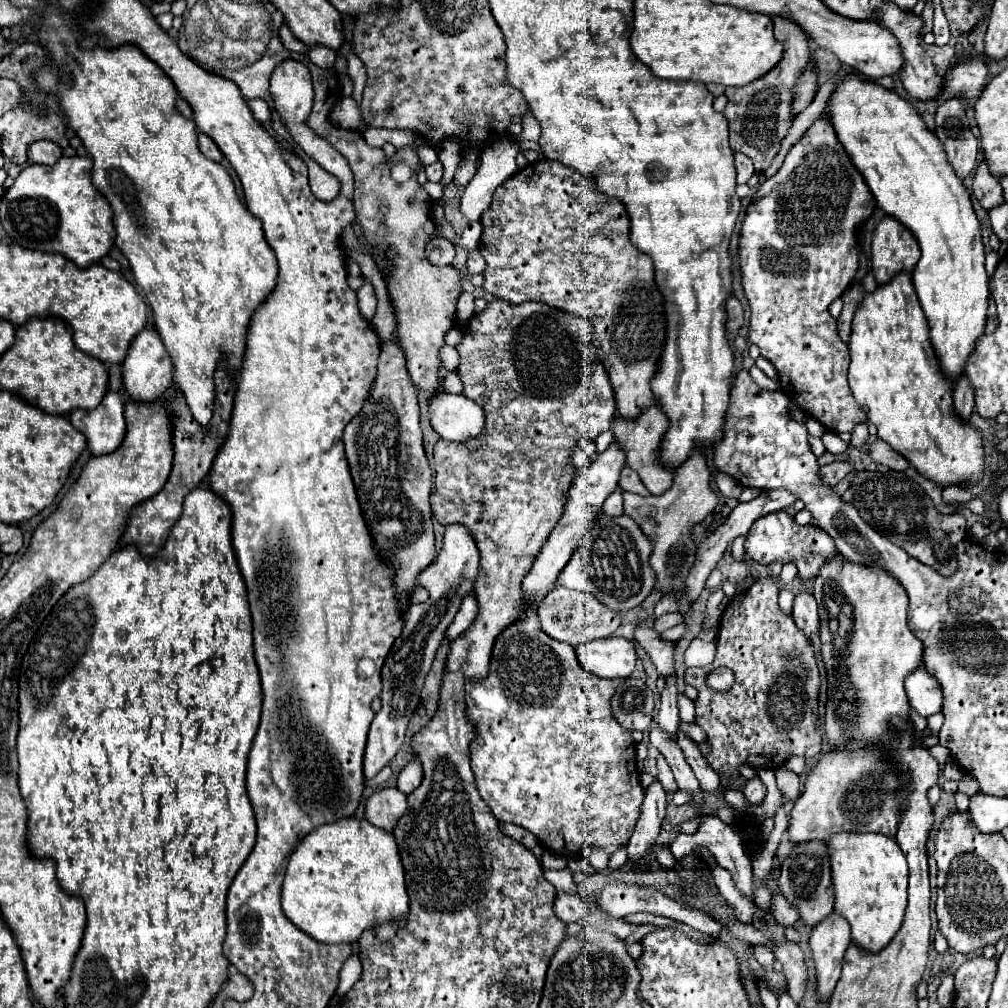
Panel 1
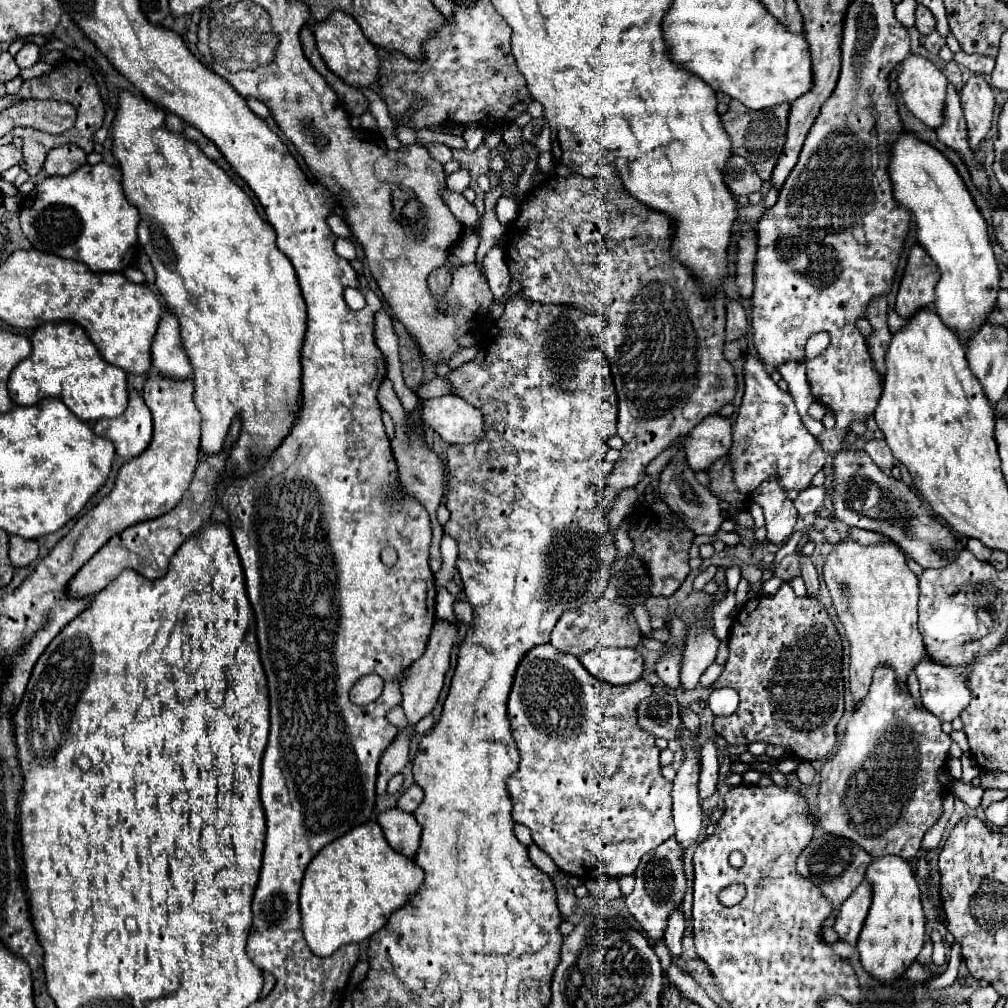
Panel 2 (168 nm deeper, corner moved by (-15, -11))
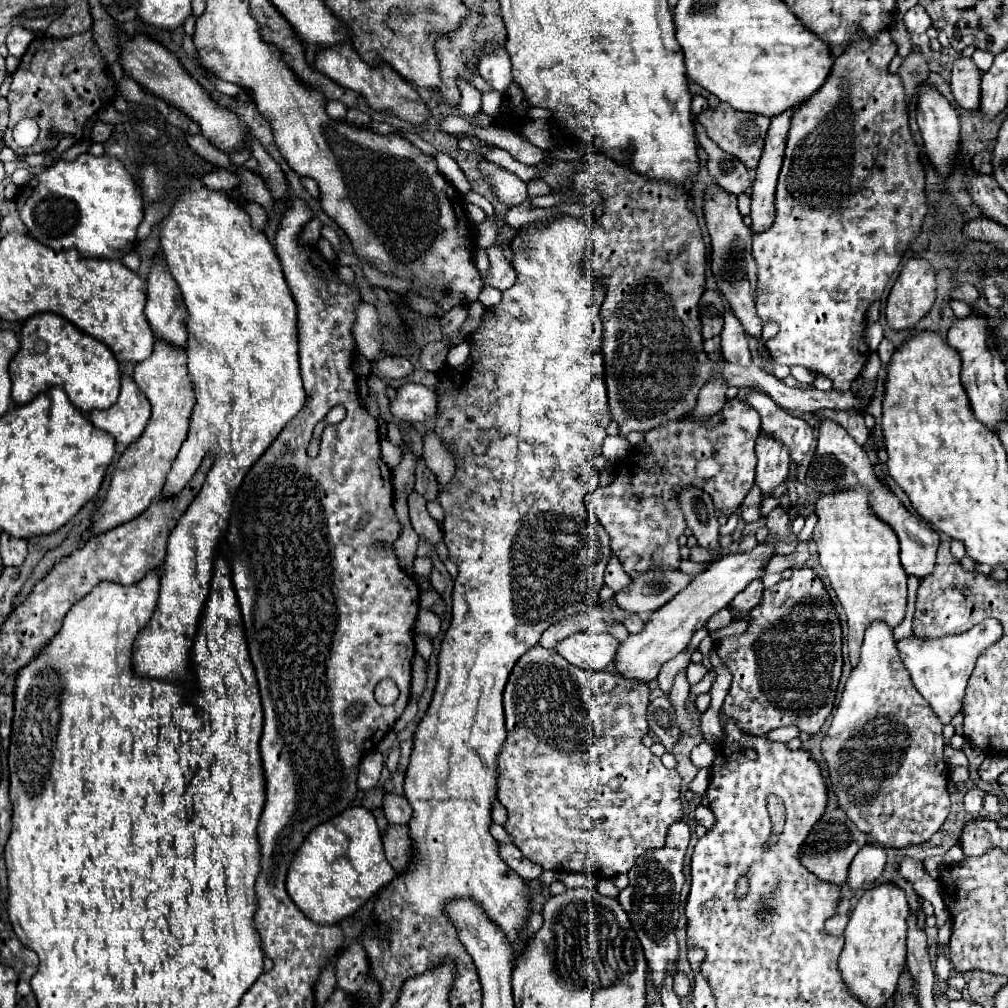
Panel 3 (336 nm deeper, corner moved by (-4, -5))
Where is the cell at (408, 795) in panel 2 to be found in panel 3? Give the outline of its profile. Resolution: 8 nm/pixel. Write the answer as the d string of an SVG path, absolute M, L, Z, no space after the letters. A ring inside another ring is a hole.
M385 794L383 810L385 810L385 818L389 824L405 826L405 824L409 824L409 820L413 816L413 810L411 810L407 798L395 796L395 794Z

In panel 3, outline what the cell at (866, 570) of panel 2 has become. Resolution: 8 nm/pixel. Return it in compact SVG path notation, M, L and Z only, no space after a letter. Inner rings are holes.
M867 486L819 496L815 514L819 520L809 540L817 544L821 566L845 608L849 620L849 658L855 666L859 662L859 648L867 624L879 618L897 626L905 616L907 576L899 562L899 540L895 530L873 512Z

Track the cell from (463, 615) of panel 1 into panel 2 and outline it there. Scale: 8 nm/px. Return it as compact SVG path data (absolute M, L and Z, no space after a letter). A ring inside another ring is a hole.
M458 600L458 602L454 602L454 612L456 612L456 616L466 624L466 628L472 626L474 610L472 610L472 606L470 606L466 600Z

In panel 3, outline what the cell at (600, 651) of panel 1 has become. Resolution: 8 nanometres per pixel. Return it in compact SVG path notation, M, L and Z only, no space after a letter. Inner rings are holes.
M575 632L557 644L557 654L569 664L587 670L605 670L617 652L619 642L611 634Z

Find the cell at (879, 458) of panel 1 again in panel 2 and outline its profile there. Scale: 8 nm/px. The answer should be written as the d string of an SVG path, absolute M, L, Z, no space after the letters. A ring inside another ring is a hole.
M870 440L864 444L864 450L868 452L868 456L874 460L874 464L882 470L892 470L894 468L894 456L892 450L888 448L888 444L884 440Z

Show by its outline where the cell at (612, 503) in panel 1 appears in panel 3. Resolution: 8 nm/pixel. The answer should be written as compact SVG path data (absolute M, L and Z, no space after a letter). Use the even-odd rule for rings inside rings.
M613 556L613 558L609 560L607 568L605 568L605 586L609 586L609 588L613 588L615 592L619 592L619 590L623 590L629 582L631 582L631 578L625 574L621 562Z

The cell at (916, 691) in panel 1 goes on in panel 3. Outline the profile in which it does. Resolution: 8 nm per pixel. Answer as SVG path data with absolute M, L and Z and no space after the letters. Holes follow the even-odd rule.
M983 620L975 628L961 632L961 634L925 638L925 640L911 634L897 642L901 660L905 662L915 688L919 690L919 694L925 700L929 700L929 704L933 706L935 714L941 718L943 724L949 724L949 720L961 710L967 680L975 668L975 660L977 660L979 652L985 646L997 642L999 638L1001 638L1001 624L997 624L997 620Z

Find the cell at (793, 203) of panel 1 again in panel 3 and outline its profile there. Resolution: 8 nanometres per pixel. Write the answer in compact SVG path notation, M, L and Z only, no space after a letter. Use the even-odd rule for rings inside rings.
M889 30L881 32L875 42L869 40L857 40L851 44L851 48L845 50L835 60L833 72L829 80L823 84L821 92L813 96L813 100L807 100L801 108L797 108L791 116L791 128L787 136L787 150L785 150L785 160L783 168L779 174L779 184L777 184L777 196L775 196L775 206L777 206L777 220L773 228L769 228L763 234L753 236L753 256L759 266L759 296L757 296L757 314L761 316L763 324L777 322L779 324L779 334L771 340L767 340L767 350L771 358L779 364L787 366L803 366L815 374L823 374L833 380L835 390L849 390L851 382L859 376L863 370L867 356L869 356L869 346L865 342L865 312L871 306L871 302L879 300L891 274L897 270L909 242L921 232L923 218L927 214L927 200L925 200L925 172L919 162L919 150L917 144L913 142L913 136L909 132L907 124L907 100L905 100L905 90L901 84L899 74L889 72L889 64L893 56L897 54L895 44L889 38Z

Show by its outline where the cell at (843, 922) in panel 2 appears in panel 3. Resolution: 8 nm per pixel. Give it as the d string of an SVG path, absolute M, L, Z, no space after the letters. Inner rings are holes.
M865 846L851 862L847 886L857 894L857 890L863 890L881 876L883 868L887 864L887 850L879 846Z

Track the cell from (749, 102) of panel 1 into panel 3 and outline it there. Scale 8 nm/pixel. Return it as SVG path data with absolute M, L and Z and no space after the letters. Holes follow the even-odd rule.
M721 102L717 108L707 108L703 114L697 116L699 122L705 126L707 136L727 154L731 154L733 158L741 160L747 170L755 170L763 152L763 142L765 142L765 134L769 128L769 118L765 116L749 116L745 112L737 112L735 108L731 108L727 102Z

